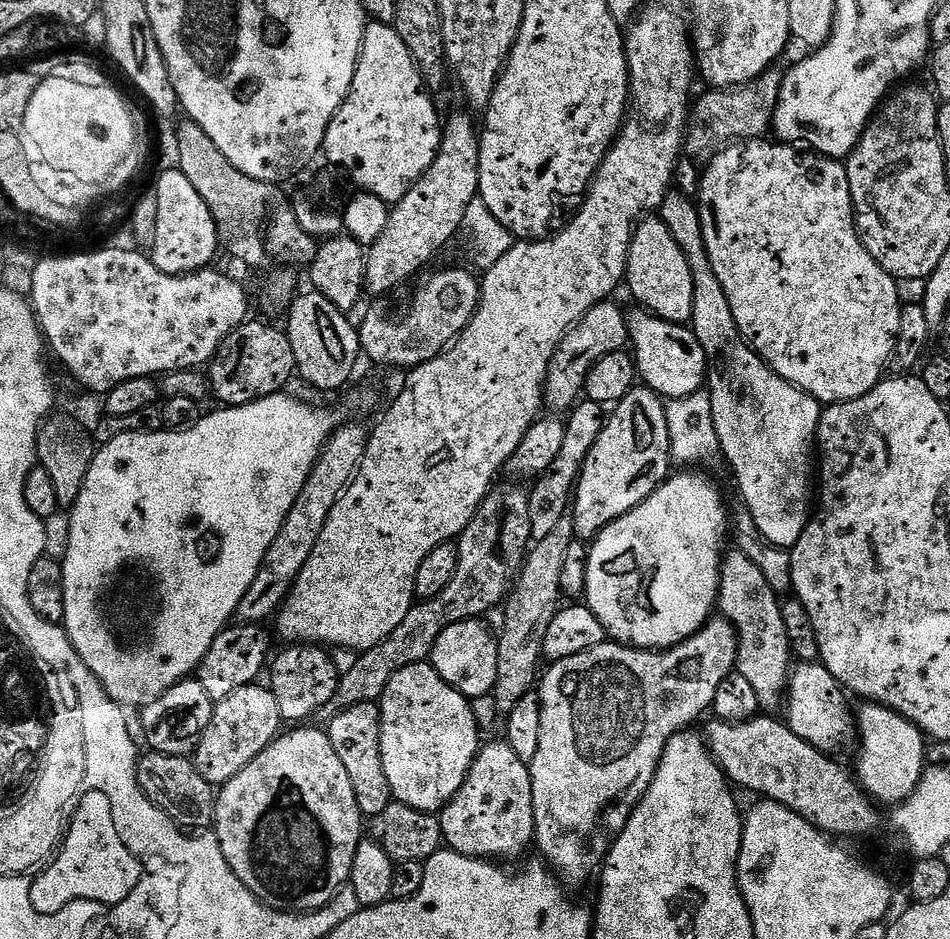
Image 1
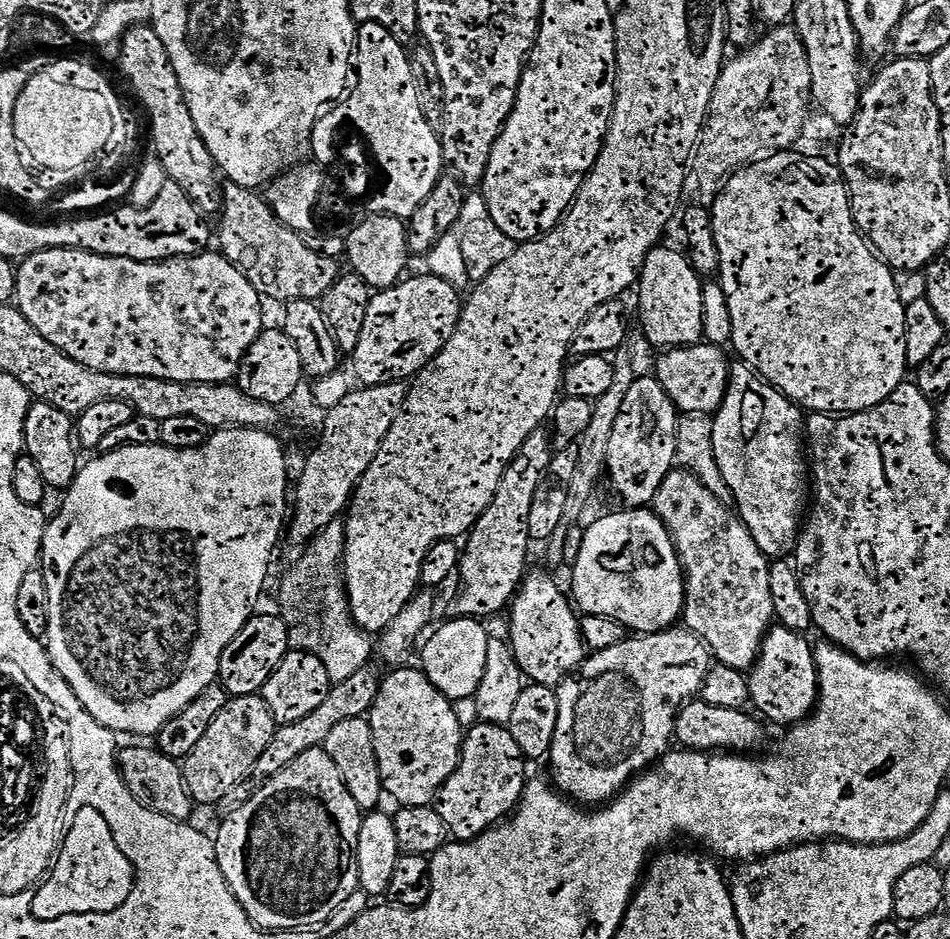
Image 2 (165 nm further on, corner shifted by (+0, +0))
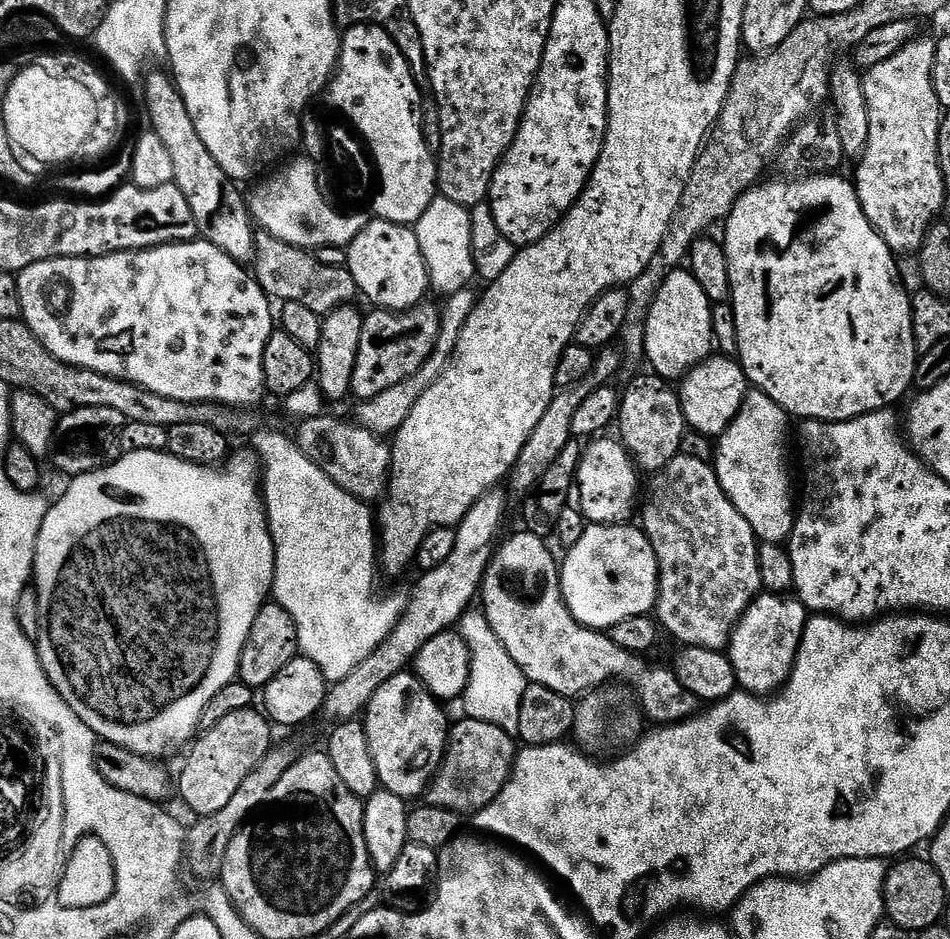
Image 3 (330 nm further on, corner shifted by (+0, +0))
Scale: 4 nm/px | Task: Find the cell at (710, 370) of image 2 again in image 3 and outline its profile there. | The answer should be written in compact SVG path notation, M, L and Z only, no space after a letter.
M713 354L684 377L678 388L680 405L684 411L685 425L701 436L719 438L734 422L744 400L748 397L750 385L744 369L735 359L724 354Z

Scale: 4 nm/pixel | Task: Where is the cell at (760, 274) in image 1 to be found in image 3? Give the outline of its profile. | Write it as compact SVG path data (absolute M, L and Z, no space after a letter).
M812 174L812 175L809 175L809 176L808 176L808 177L807 177L807 178L800 178L800 179L804 179L804 180L796 180L796 181L794 181L794 182L793 182L793 184L764 184L764 183L761 183L761 184L760 184L760 185L759 185L759 186L753 186L753 187L751 187L751 188L749 188L749 189L748 189L748 191L746 191L746 192L743 192L743 194L742 194L742 195L741 195L741 196L739 196L739 198L738 198L738 199L736 199L736 204L735 204L735 206L733 206L733 208L732 208L732 213L731 213L731 214L730 214L730 215L728 215L728 219L727 219L727 221L726 221L726 223L725 223L725 224L724 224L724 225L723 225L723 228L724 228L724 227L725 227L725 228L724 228L724 238L723 238L723 237L722 237L722 245L723 245L723 250L724 250L724 252L725 252L725 256L726 256L726 258L727 258L727 259L728 259L728 266L729 266L729 286L730 286L730 288L731 288L731 299L730 299L730 303L731 303L731 306L732 306L732 309L733 309L733 310L734 310L734 322L735 322L735 323L736 323L736 329L737 329L737 330L738 330L738 346L737 346L737 347L736 347L736 349L735 349L735 351L736 351L736 352L737 352L737 353L738 353L738 363L739 363L739 365L740 365L740 367L741 367L741 368L743 368L743 369L744 369L744 375L745 375L745 376L747 376L747 378L748 378L748 383L749 383L749 385L751 385L751 387L752 387L752 388L753 388L753 389L756 389L756 390L759 390L759 391L762 391L762 392L765 392L765 393L766 393L766 395L768 395L768 396L769 396L769 397L770 397L770 398L774 398L774 402L778 402L778 406L782 406L782 407L783 407L783 408L784 408L784 411L785 411L785 412L787 412L787 413L788 413L788 415L789 415L789 417L792 417L792 418L796 418L796 416L800 416L800 417L799 417L799 418L803 418L803 419L804 419L804 420L827 420L827 421L829 421L829 422L839 422L839 421L841 421L841 420L853 420L853 419L854 419L854 417L855 417L855 416L867 416L867 415L869 415L869 414L876 414L876 413L879 413L879 412L880 412L880 411L881 411L881 410L884 410L884 407L886 407L886 406L887 406L887 404L892 404L892 403L894 403L894 402L895 402L895 400L900 400L900 399L902 399L902 398L903 398L903 396L904 396L904 391L906 391L906 390L907 390L907 388L909 388L909 389L911 389L911 388L912 388L912 387L913 387L913 383L912 383L912 379L913 379L913 378L914 378L914 370L915 370L915 369L916 369L916 361L917 361L917 359L918 359L918 353L917 353L917 350L916 350L916 339L915 339L915 338L914 338L914 330L913 330L913 329L912 329L912 302L911 302L911 299L910 299L910 293L908 293L908 292L907 292L907 290L905 290L905 288L904 288L904 287L903 287L903 286L902 286L902 282L901 282L901 281L900 281L900 279L899 279L899 278L898 278L898 266L897 266L897 265L896 265L896 256L895 256L895 255L894 255L894 253L893 253L893 251L892 251L892 249L891 249L891 248L889 248L889 247L888 247L888 243L887 243L887 242L886 242L886 241L884 241L884 239L882 239L882 238L881 238L881 237L880 237L880 235L879 235L879 234L877 234L877 233L876 233L876 228L875 228L875 227L874 227L874 226L873 226L873 225L872 225L872 224L871 224L871 222L869 222L869 220L868 220L868 219L867 219L867 218L866 218L866 214L865 214L865 213L864 213L864 211L863 211L863 210L862 210L862 206L861 206L861 205L860 205L860 199L859 199L859 198L858 198L858 194L857 194L857 193L856 193L856 189L855 189L855 187L854 187L854 184L853 184L853 181L852 181L852 180L851 180L851 179L848 179L848 180L843 180L843 178L842 178L842 177L840 177L840 174Z

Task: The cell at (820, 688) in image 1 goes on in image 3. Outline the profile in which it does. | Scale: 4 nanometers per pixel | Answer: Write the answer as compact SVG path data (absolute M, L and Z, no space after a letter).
M757 595L728 639L726 655L734 666L737 685L753 694L775 693L785 683L792 665L796 663L800 640L804 637L804 627L809 619L809 609L795 595Z

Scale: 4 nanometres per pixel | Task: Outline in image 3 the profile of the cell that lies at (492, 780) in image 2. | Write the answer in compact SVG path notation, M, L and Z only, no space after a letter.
M457 720L448 733L448 747L436 775L432 777L423 803L449 808L461 814L475 814L484 808L506 786L512 777L518 744L498 726L481 720Z

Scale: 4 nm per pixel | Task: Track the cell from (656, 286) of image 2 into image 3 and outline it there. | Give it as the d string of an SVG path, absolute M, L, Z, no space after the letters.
M688 270L669 272L662 290L654 298L644 324L644 354L651 371L661 380L683 381L684 377L714 352L712 339L712 310L714 304Z

